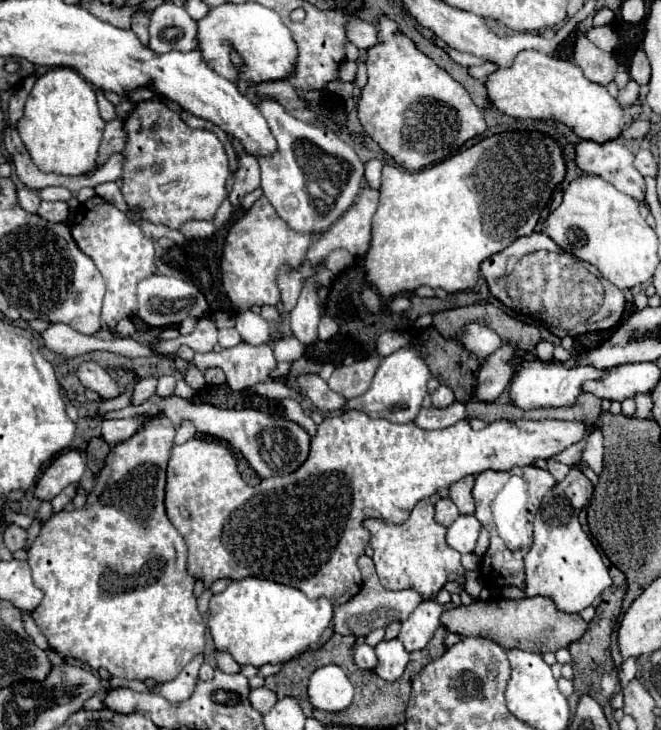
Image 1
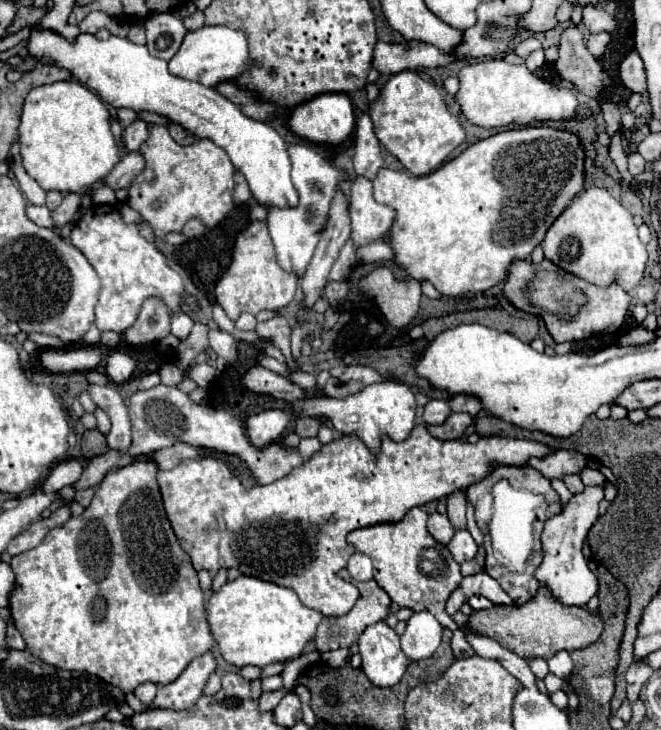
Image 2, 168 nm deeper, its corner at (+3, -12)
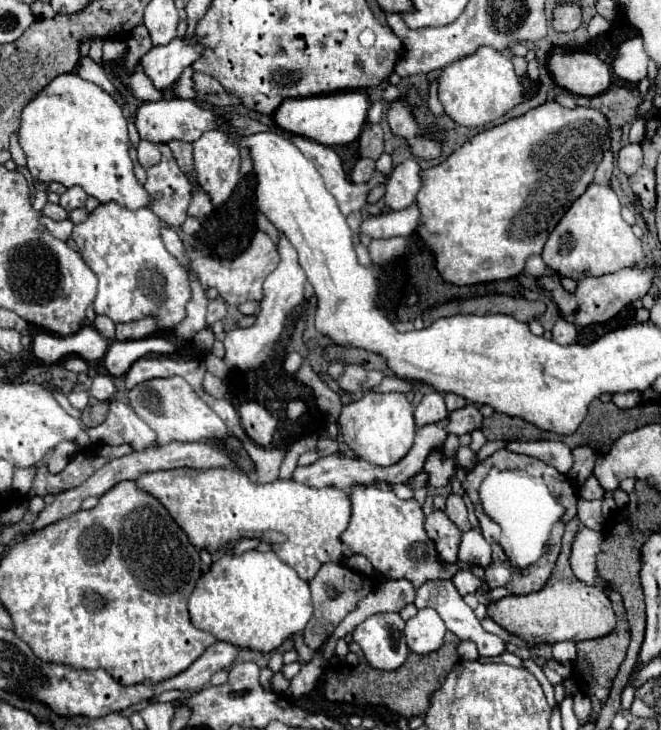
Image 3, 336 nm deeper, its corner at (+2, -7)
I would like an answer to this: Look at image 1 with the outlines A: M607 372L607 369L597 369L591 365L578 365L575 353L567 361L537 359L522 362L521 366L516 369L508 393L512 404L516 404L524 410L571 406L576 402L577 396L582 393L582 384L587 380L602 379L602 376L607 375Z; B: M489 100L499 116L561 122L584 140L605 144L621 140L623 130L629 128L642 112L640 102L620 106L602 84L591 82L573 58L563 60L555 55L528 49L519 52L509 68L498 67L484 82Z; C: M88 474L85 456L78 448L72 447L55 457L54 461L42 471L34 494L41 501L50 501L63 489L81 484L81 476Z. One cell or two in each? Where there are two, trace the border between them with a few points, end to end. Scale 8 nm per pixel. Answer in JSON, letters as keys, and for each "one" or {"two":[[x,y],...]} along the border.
{"A":"one","B":"one","C":"one"}

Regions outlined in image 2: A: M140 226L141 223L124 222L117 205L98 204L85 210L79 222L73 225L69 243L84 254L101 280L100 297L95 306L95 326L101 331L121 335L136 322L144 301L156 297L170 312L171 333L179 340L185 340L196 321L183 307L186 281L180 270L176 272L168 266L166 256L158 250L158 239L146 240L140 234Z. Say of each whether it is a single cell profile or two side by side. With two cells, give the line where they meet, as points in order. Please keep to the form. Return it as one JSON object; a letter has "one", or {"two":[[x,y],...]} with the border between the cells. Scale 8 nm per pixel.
{"A":"one"}

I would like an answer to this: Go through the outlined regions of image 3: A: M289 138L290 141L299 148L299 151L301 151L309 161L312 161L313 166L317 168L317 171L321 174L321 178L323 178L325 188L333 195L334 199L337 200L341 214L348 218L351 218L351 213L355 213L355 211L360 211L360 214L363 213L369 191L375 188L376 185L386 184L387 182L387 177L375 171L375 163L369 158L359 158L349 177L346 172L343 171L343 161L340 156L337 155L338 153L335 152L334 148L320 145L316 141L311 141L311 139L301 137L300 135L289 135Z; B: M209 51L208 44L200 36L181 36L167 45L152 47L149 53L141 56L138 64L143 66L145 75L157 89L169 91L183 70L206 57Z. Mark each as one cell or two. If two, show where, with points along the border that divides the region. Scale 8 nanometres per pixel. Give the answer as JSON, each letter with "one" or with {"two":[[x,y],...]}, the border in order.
{"A":{"two":[[375,171],[365,183],[354,183],[349,177]]},"B":"one"}

